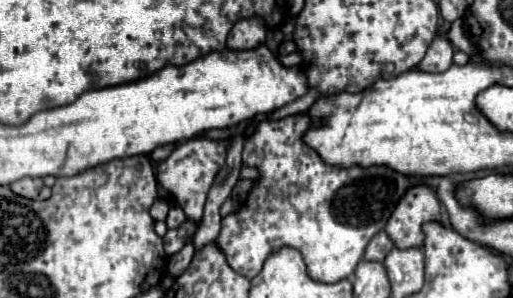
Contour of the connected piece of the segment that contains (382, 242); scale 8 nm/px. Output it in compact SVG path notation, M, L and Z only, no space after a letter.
M380 231L380 233L374 235L374 239L368 243L368 247L366 247L366 251L364 251L364 259L366 259L366 261L382 261L382 259L390 253L392 247L394 247L394 243L390 241L390 237L388 237L384 231Z

